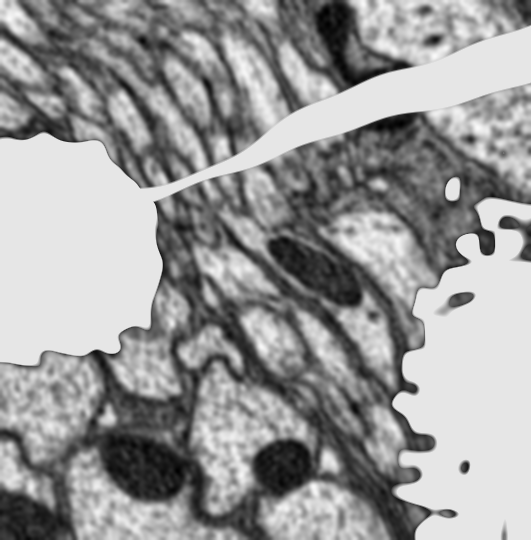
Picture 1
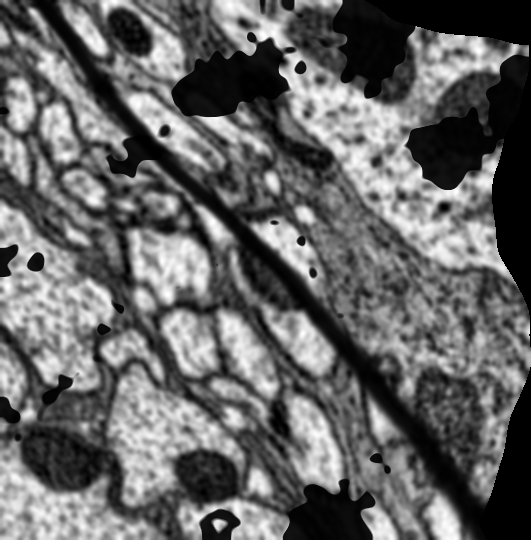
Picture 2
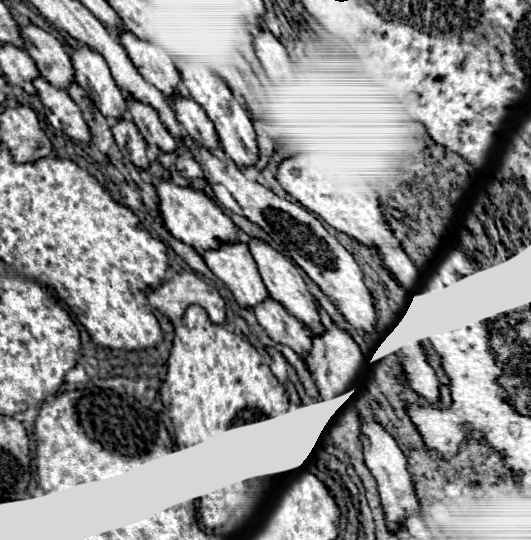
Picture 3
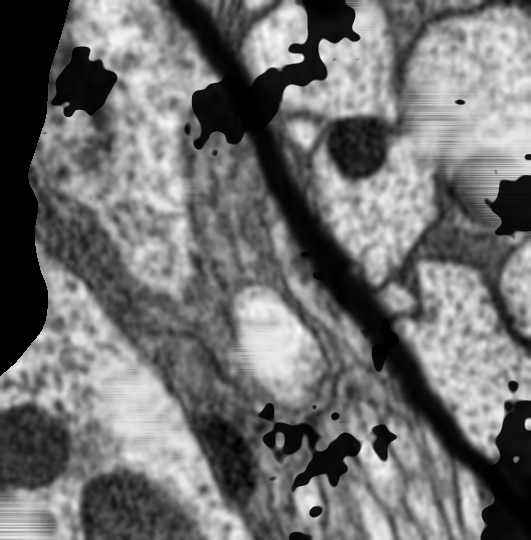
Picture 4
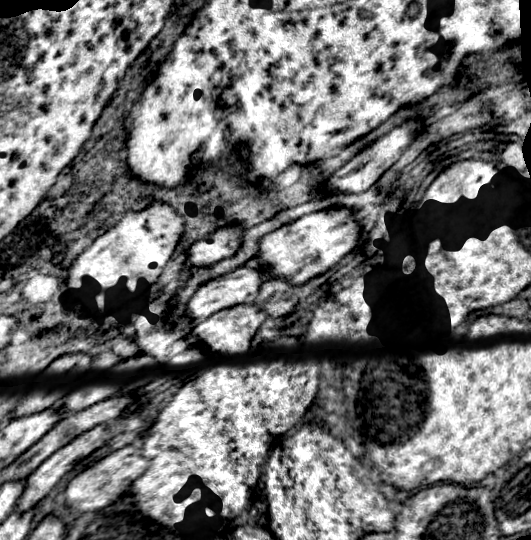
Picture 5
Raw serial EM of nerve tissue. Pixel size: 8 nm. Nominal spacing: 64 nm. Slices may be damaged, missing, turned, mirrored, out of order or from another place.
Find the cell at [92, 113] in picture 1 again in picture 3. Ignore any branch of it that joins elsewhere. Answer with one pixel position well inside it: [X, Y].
[54, 64]

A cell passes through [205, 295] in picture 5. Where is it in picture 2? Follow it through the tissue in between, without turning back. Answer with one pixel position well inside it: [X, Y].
[245, 357]

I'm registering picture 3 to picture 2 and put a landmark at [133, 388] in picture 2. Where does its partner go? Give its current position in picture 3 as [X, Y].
[190, 338]

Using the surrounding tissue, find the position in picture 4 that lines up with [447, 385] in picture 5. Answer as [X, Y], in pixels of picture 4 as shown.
[492, 134]

